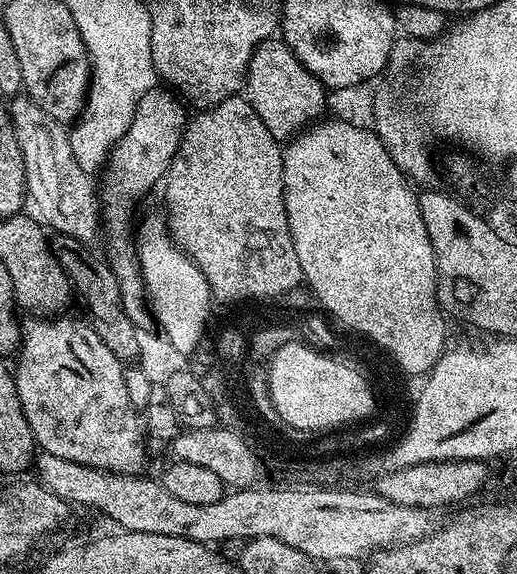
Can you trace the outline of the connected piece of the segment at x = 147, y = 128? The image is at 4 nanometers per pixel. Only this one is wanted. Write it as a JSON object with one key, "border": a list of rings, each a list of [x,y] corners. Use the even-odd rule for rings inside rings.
{"border":[[[166,87],[149,89],[144,99],[140,99],[129,131],[115,143],[108,158],[108,170],[113,181],[118,185],[130,185],[132,196],[144,196],[169,171],[186,130],[188,112],[185,108],[187,106]]]}

